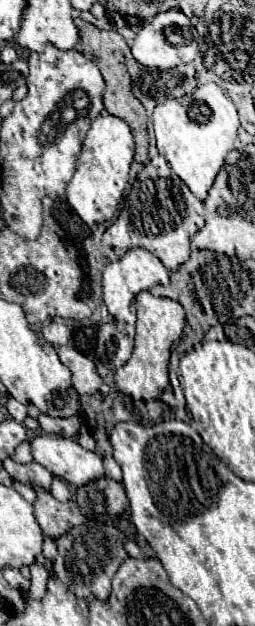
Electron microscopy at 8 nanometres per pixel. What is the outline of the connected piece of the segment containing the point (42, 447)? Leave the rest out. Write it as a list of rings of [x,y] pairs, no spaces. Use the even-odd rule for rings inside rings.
[[[39,434],[31,440],[31,452],[35,462],[75,486],[83,486],[105,476],[101,458],[77,444],[73,438]]]

